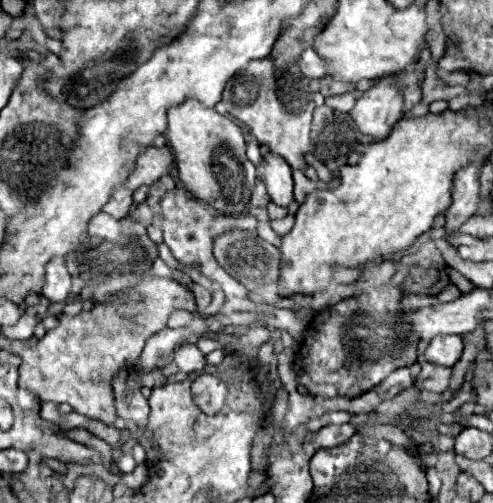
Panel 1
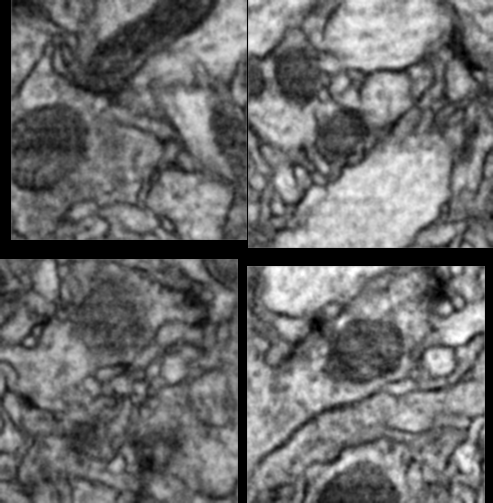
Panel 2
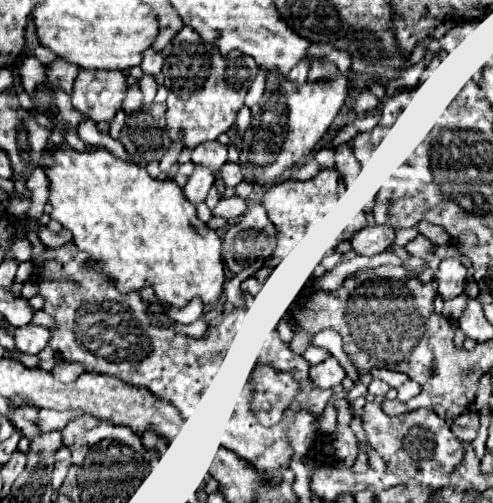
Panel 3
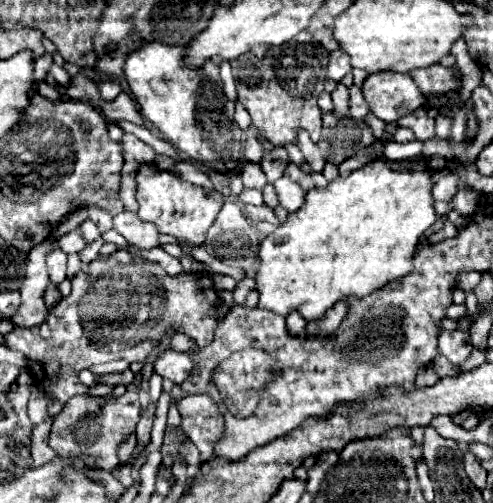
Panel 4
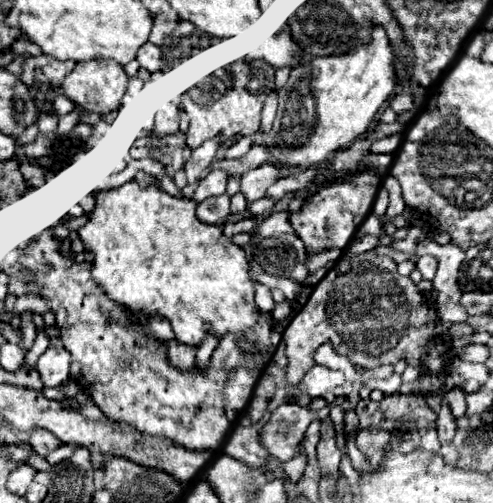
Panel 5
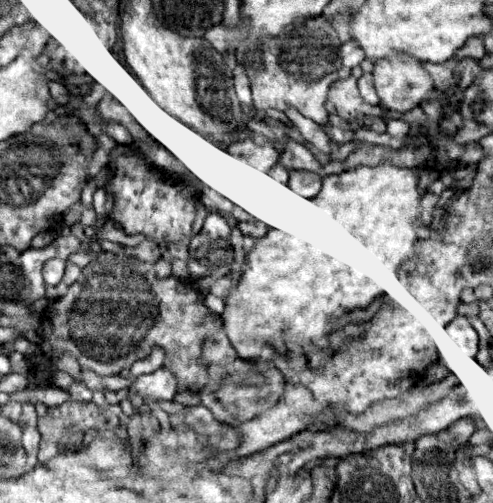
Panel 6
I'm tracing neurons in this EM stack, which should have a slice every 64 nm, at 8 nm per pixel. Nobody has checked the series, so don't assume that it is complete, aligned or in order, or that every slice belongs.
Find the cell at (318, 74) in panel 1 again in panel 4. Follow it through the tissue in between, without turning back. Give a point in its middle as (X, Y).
(340, 64)

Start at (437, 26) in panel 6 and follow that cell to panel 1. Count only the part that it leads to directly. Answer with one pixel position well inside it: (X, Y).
(368, 40)

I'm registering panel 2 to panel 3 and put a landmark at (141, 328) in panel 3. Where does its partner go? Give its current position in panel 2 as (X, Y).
(336, 347)

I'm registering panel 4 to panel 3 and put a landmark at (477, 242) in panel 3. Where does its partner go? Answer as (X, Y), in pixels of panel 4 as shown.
(29, 231)

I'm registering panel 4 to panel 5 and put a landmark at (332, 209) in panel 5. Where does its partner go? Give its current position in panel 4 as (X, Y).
(176, 194)

